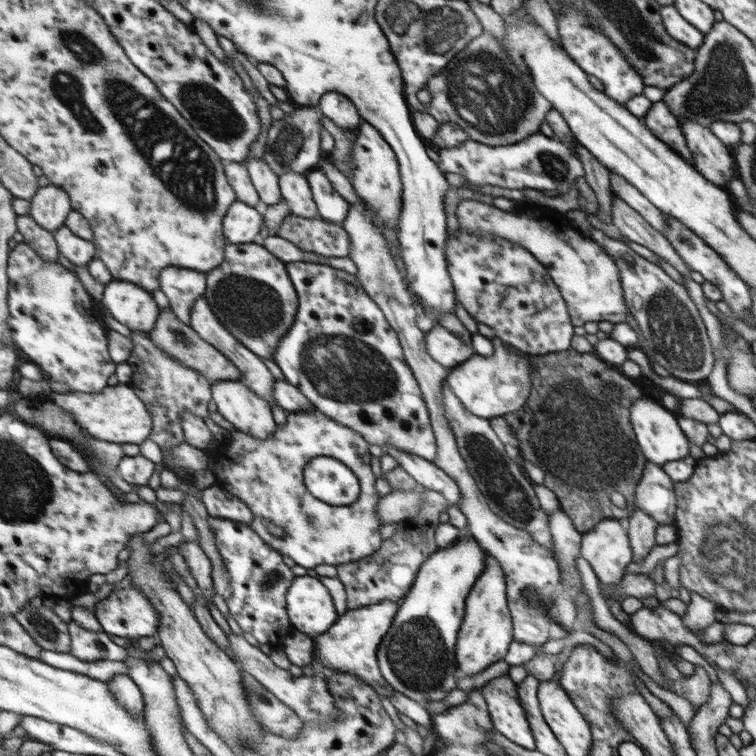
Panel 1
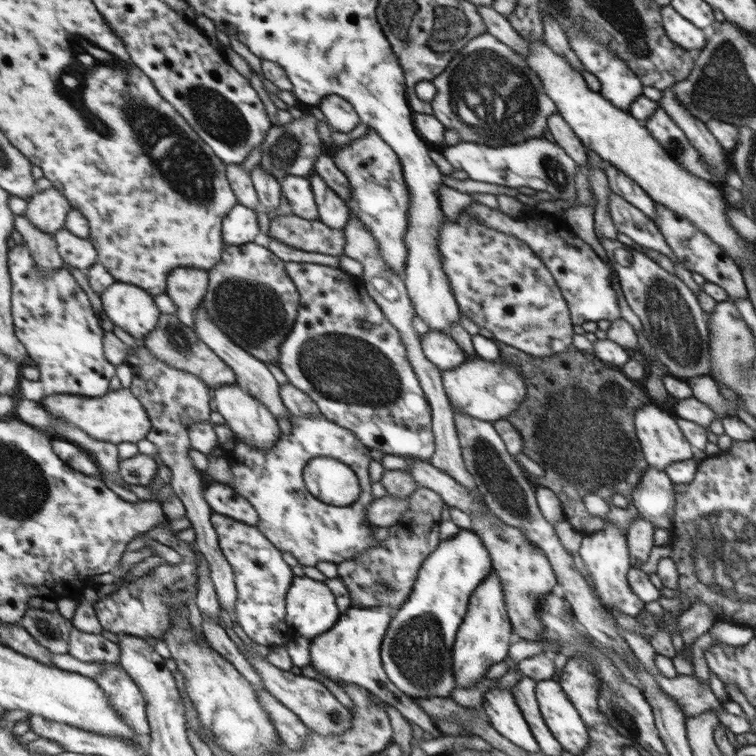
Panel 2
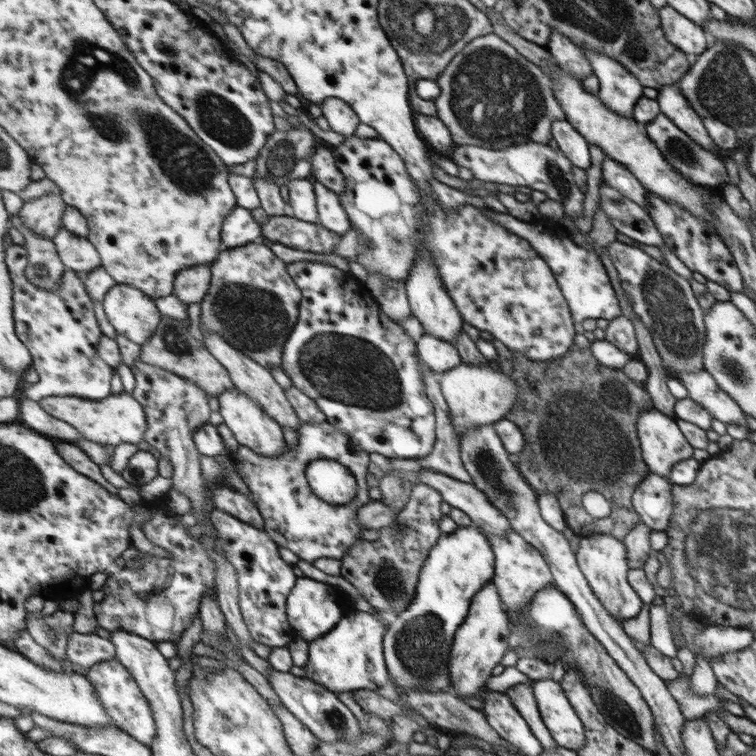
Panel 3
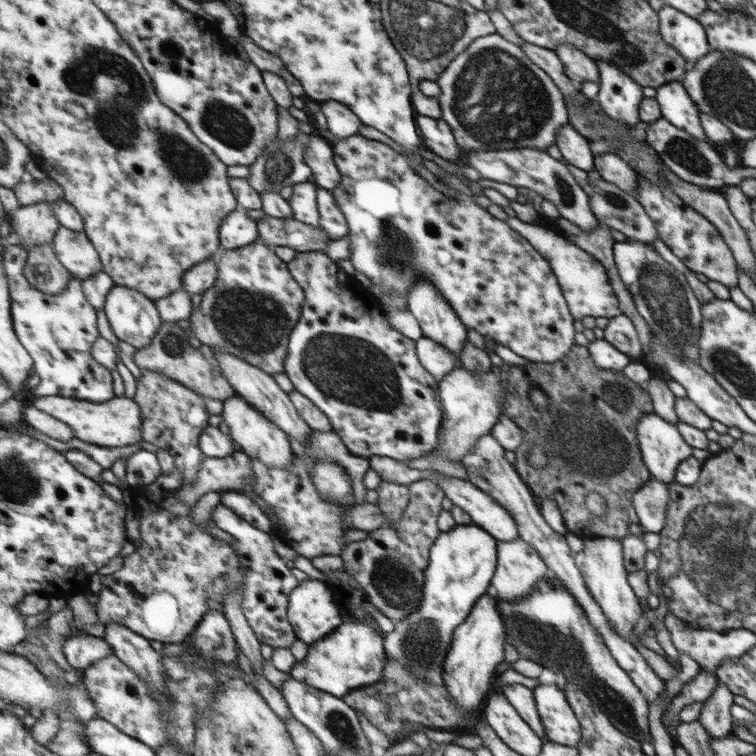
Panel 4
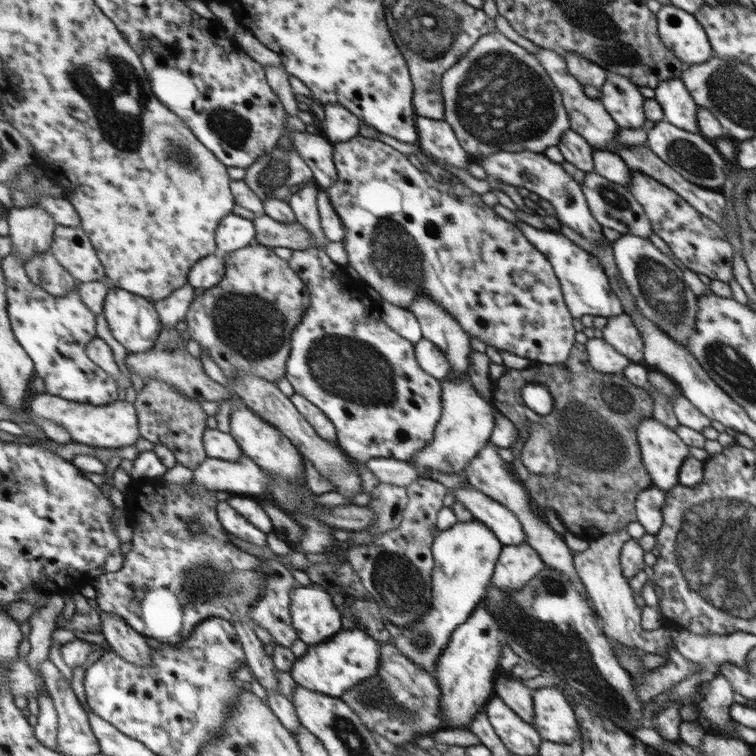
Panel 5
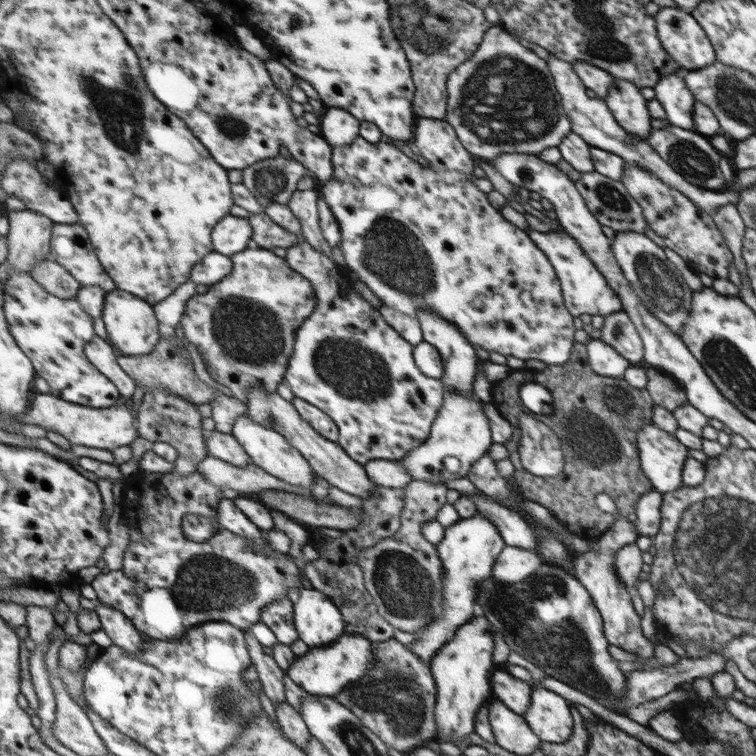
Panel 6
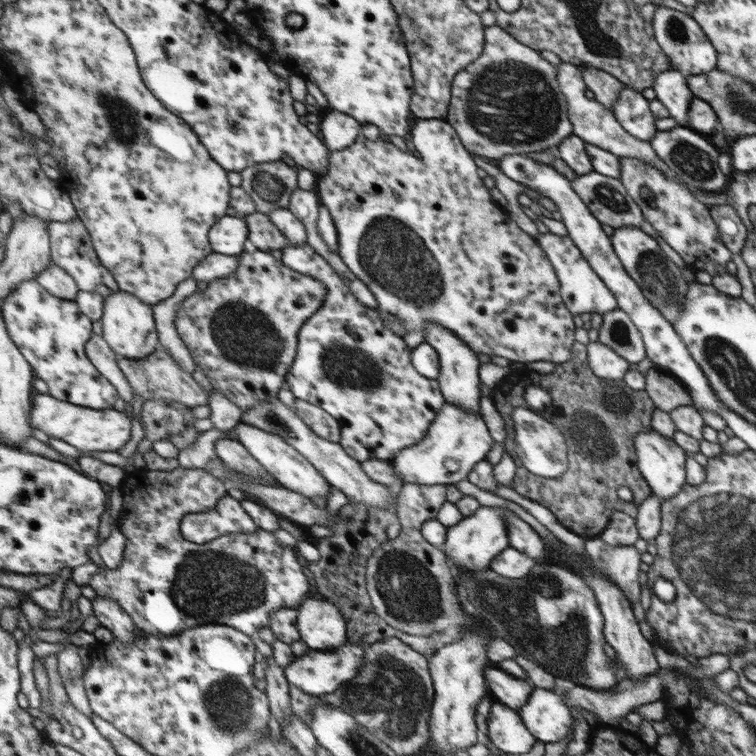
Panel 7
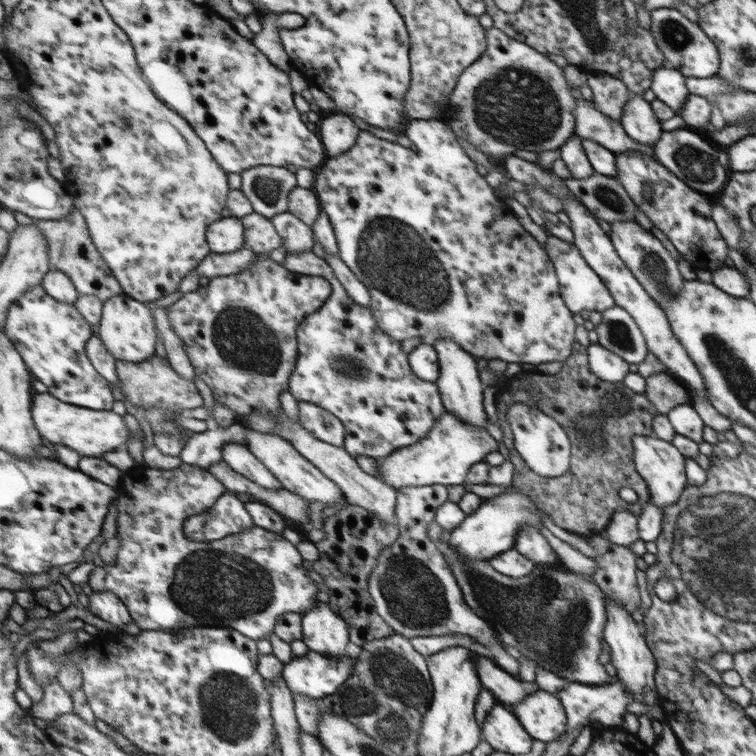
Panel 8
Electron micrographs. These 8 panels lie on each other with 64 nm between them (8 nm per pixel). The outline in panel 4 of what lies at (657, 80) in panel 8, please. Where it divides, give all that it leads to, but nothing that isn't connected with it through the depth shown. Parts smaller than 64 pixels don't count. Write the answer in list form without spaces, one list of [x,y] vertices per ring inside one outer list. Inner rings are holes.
[[[680,82],[664,83],[655,89],[654,99],[657,102],[660,116],[675,126],[684,130],[694,139],[706,141],[703,129],[699,123],[697,108],[685,92]]]

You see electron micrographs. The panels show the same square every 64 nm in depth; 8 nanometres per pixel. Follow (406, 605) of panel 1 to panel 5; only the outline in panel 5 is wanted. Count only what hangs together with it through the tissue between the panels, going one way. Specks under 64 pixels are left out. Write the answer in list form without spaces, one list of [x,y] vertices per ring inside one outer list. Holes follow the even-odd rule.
[[[477,520],[469,522],[457,522],[446,530],[439,531],[432,542],[433,568],[431,591],[427,594],[430,607],[417,620],[410,622],[408,626],[399,627],[400,635],[391,636],[387,643],[391,643],[399,649],[401,654],[409,657],[419,668],[425,669],[434,678],[435,661],[441,651],[445,648],[445,643],[449,640],[452,630],[456,626],[463,624],[467,617],[477,608],[477,604],[484,598],[485,592],[491,583],[493,571],[495,570],[496,560],[499,558],[503,545],[485,524]]]

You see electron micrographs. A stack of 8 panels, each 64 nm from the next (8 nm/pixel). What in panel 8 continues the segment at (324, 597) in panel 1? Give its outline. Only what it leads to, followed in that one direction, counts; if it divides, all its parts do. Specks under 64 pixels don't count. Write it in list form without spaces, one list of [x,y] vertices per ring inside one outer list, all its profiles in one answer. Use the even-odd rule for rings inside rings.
[[[314,604],[313,608],[301,614],[301,640],[309,651],[339,658],[345,655],[348,639],[348,625],[331,606]]]

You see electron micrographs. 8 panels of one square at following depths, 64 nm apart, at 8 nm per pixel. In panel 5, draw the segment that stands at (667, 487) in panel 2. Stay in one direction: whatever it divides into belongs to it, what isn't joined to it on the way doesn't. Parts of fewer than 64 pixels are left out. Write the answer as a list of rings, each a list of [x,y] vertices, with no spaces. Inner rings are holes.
[[[651,485],[636,496],[636,522],[643,527],[645,533],[654,536],[661,528],[665,493]]]

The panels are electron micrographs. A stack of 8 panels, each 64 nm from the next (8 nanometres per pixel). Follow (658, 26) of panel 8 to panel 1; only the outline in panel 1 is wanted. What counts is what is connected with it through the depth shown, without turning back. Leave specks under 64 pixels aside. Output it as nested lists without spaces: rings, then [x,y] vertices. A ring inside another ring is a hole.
[[[661,6],[660,14],[663,18],[664,28],[673,40],[679,41],[681,45],[693,50],[698,50],[703,45],[704,34],[689,24],[689,21],[685,21],[677,13],[676,6]]]

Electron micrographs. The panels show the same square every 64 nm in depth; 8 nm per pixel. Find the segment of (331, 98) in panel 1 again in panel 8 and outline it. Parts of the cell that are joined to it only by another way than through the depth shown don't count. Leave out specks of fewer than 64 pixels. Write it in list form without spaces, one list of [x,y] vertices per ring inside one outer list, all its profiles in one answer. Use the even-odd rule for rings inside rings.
[[[334,111],[328,118],[317,123],[317,130],[329,156],[348,151],[355,144],[356,136],[360,132],[347,115]]]

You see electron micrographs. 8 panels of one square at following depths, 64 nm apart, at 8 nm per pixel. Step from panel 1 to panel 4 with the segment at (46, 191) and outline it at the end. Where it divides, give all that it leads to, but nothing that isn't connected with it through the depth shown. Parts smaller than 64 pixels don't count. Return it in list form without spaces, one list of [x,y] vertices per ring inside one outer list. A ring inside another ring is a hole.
[[[41,201],[32,205],[19,206],[10,213],[9,223],[20,236],[25,250],[34,244],[53,243],[61,226],[54,213],[54,202]]]

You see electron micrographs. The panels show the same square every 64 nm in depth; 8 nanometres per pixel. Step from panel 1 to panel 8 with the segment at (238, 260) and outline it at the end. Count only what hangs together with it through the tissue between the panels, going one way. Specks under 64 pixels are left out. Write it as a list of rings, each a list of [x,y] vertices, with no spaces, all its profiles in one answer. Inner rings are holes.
[[[255,254],[255,259],[251,261],[251,264],[245,270],[240,270],[235,274],[228,274],[227,276],[212,278],[207,286],[200,286],[195,292],[185,294],[181,300],[177,300],[169,305],[168,319],[172,329],[182,340],[184,349],[190,356],[196,375],[210,387],[213,398],[218,404],[222,404],[229,410],[232,410],[239,419],[254,412],[275,415],[281,410],[279,395],[288,390],[288,380],[291,378],[292,370],[299,354],[296,348],[296,328],[307,315],[313,314],[317,308],[321,307],[330,294],[330,284],[324,278],[320,276],[305,276],[303,273],[292,272],[286,269],[283,264],[275,263],[272,259],[269,259],[267,254]]]

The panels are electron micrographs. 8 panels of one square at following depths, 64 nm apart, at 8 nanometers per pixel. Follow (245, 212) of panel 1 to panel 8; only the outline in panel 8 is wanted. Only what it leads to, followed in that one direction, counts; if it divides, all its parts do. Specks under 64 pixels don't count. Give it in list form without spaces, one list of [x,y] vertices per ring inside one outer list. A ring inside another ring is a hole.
[[[223,217],[208,231],[212,253],[231,254],[240,251],[244,242],[244,225],[237,217]]]

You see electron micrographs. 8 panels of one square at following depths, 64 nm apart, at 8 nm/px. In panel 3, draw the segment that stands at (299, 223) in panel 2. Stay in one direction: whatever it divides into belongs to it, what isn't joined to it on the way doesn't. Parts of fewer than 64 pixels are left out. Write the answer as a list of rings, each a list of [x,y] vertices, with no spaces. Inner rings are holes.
[[[287,215],[268,217],[267,222],[260,226],[260,235],[266,242],[276,242],[287,248],[311,253],[332,253],[341,240],[341,235],[331,232],[324,225]]]

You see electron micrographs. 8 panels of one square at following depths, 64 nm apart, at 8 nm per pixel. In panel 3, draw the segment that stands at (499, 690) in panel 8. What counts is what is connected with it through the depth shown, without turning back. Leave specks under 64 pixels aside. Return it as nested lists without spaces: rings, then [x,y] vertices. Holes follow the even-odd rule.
[[[531,683],[515,684],[509,687],[505,693],[510,697],[512,704],[515,705],[516,711],[527,721],[528,728],[543,746],[543,749],[550,749],[557,745],[551,739],[549,732],[545,729],[544,722],[541,720],[537,703],[532,693]]]

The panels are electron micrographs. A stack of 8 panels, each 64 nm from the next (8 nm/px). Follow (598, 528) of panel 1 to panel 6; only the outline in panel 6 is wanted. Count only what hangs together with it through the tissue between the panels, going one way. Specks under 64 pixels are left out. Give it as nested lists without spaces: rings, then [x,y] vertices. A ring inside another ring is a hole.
[[[601,493],[594,501],[594,505],[598,507],[600,512],[604,514],[613,514],[615,522],[612,527],[596,541],[596,550],[588,550],[578,555],[573,561],[573,574],[580,584],[588,590],[589,596],[592,598],[592,604],[595,605],[601,616],[604,617],[604,635],[607,637],[609,644],[618,646],[625,652],[635,654],[635,660],[639,664],[645,664],[646,660],[653,655],[653,647],[658,644],[668,646],[672,651],[678,652],[674,640],[666,640],[663,634],[658,633],[654,640],[645,638],[640,629],[640,617],[635,613],[629,594],[625,590],[617,575],[615,567],[615,554],[627,544],[631,544],[638,537],[635,534],[633,523],[627,522],[625,517],[618,514],[615,508],[616,501],[609,494]]]

